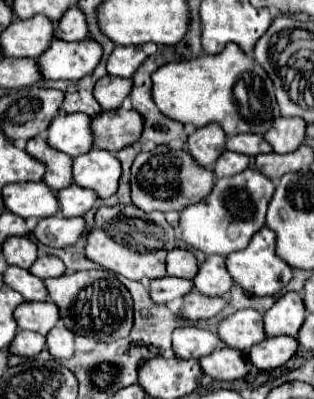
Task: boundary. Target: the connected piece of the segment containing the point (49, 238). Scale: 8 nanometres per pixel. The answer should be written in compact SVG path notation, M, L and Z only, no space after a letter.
M50 216L38 222L34 228L34 236L38 242L50 248L68 248L74 246L86 228L84 218L66 218L66 216Z

